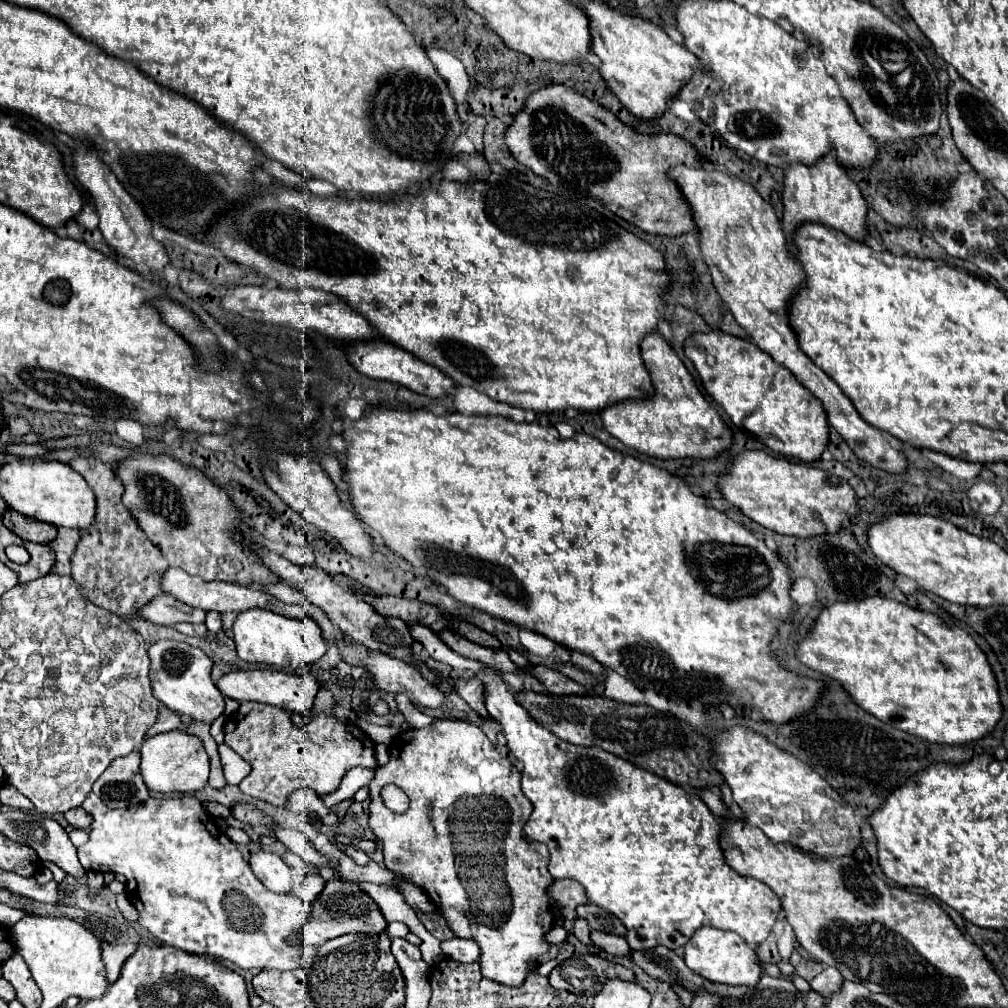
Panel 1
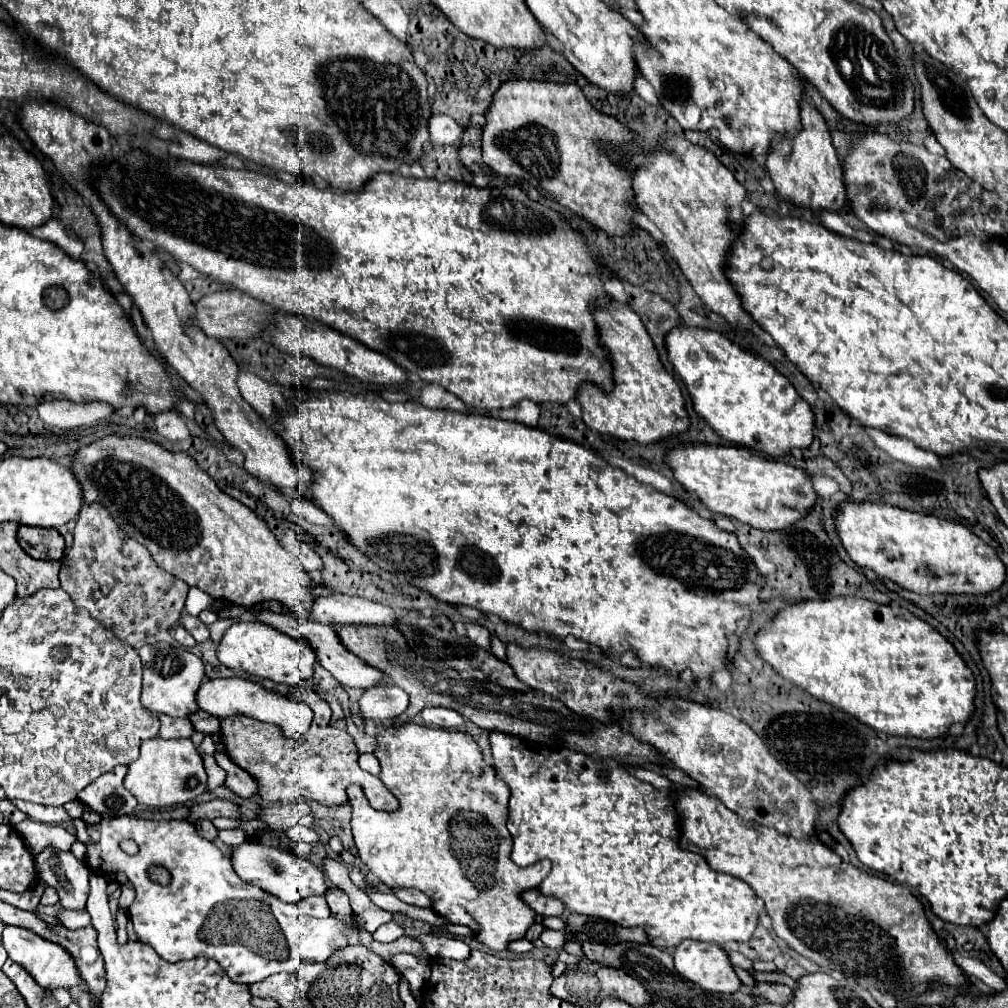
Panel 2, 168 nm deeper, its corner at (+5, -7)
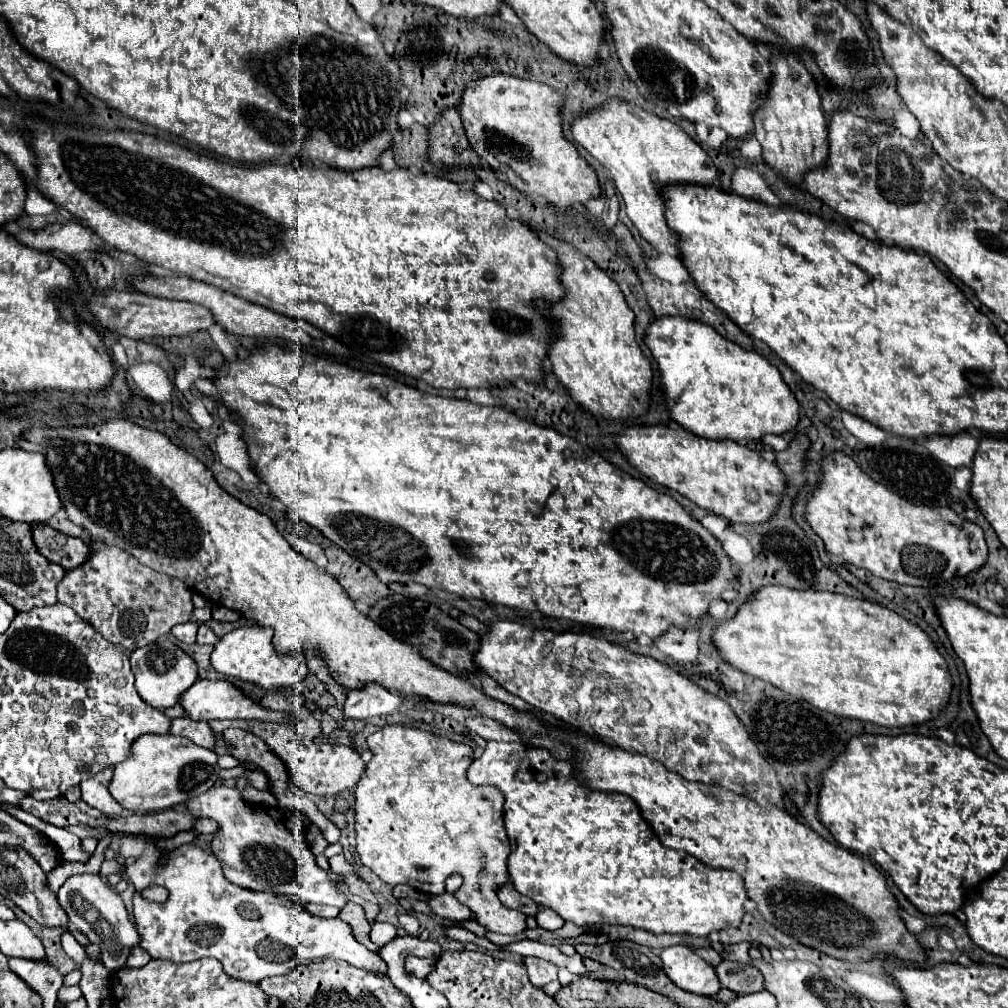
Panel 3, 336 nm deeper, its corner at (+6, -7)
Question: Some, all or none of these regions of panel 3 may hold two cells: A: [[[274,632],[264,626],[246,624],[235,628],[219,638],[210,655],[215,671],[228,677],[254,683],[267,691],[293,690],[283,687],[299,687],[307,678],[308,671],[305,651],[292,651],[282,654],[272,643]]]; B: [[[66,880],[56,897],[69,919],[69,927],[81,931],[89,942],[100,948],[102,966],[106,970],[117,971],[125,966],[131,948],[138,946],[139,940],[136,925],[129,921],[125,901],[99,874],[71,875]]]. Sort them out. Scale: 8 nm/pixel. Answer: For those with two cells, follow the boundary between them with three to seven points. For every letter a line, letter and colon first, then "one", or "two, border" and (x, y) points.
A: one
B: one

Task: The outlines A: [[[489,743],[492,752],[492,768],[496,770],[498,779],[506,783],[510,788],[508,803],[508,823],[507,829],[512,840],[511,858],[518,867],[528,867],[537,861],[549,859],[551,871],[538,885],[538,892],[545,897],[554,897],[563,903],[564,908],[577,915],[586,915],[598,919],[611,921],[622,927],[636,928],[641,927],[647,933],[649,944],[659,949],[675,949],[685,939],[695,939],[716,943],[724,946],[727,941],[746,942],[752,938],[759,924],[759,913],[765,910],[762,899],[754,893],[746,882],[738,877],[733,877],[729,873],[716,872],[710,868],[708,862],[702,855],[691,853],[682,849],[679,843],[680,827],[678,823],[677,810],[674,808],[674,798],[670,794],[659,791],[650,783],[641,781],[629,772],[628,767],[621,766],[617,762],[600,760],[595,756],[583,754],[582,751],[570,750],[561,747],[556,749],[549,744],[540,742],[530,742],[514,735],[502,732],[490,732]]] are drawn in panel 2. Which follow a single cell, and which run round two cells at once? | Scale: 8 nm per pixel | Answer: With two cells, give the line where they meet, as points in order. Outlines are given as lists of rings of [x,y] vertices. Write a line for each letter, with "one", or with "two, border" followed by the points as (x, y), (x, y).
A: one

